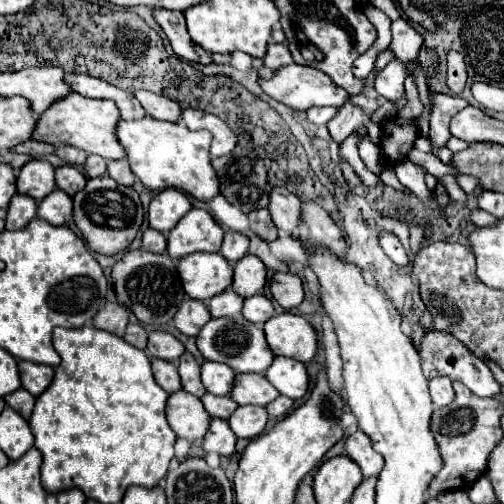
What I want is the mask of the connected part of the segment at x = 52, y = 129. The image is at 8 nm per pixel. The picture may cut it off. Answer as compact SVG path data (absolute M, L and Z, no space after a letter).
M71 94L53 106L49 106L37 120L37 128L33 132L33 140L47 142L53 146L59 144L69 144L79 150L85 150L87 154L97 154L105 160L125 160L125 148L119 144L115 136L117 128L119 108L115 108L115 102L111 100L93 100L85 98L81 94Z

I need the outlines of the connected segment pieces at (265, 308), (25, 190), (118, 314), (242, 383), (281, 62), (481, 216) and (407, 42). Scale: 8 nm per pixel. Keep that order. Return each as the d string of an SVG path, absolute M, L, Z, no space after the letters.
M251 296L245 300L243 316L245 320L251 320L253 324L265 324L265 320L273 316L273 304L265 296Z
M29 160L17 176L17 192L41 202L55 190L55 170L45 160Z
M107 302L93 318L93 326L105 332L111 332L115 336L125 334L125 326L129 322L129 312L125 306L117 302Z
M237 374L235 386L231 390L231 398L241 406L267 406L277 396L279 392L269 384L269 380L263 374Z
M269 44L263 64L265 64L265 68L275 70L275 68L283 68L287 64L293 64L293 58L291 58L291 52L285 44Z
M475 210L475 212L471 214L471 222L477 224L477 226L497 226L499 220L495 220L491 214L487 214L487 212L483 212L483 210Z
M399 18L391 24L391 30L393 30L393 40L389 48L393 50L395 58L399 58L405 64L417 60L423 36L413 28L413 24L407 18Z

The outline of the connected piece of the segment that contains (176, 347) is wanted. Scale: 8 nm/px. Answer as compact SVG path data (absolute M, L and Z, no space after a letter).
M153 330L149 334L149 346L147 346L149 356L161 358L161 360L169 360L169 362L177 362L179 356L185 352L185 346L169 332L161 332L161 330Z

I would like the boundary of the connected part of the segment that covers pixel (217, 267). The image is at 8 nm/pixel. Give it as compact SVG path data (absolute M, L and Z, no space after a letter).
M189 254L177 266L185 292L195 300L209 300L227 290L233 280L233 266L221 254Z

